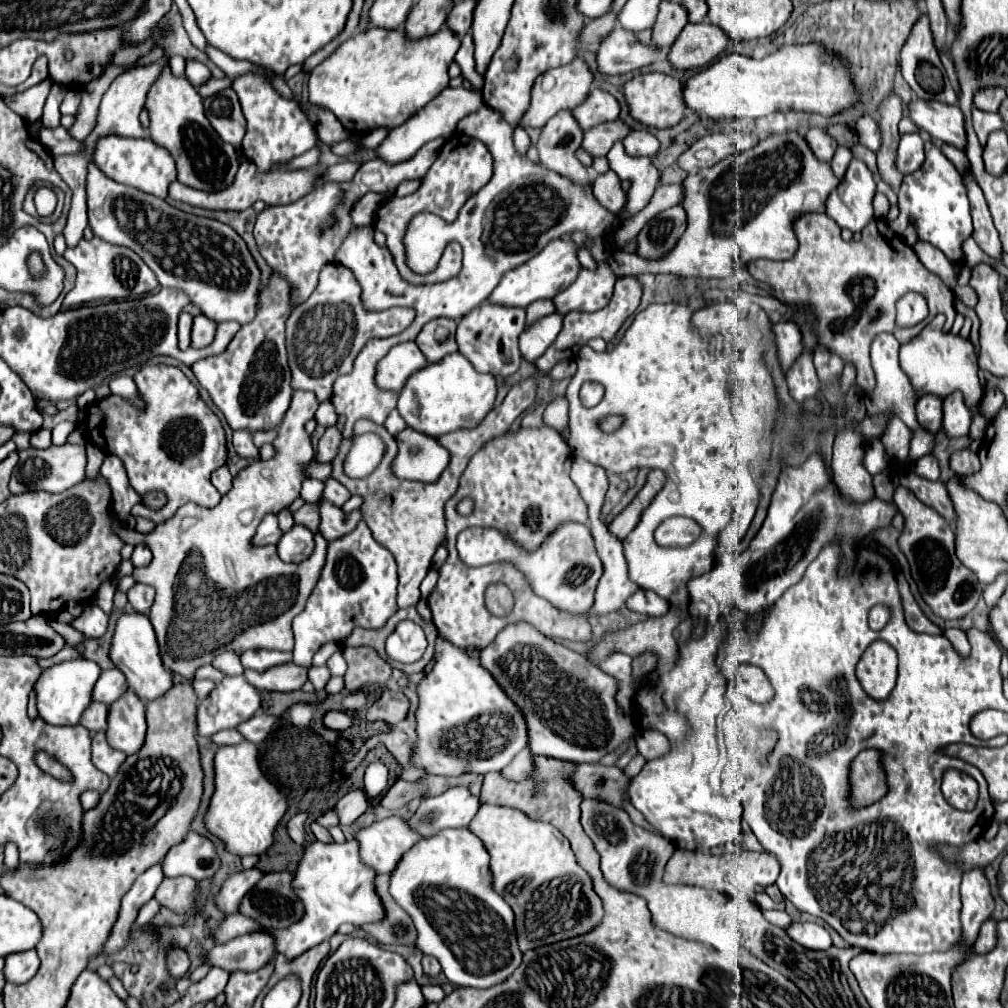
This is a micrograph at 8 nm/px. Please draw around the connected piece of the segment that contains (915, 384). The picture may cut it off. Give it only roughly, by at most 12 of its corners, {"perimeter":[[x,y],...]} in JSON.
{"perimeter":[[935,317],[899,347],[899,365],[921,395],[961,391],[969,437],[985,433],[971,341]]}

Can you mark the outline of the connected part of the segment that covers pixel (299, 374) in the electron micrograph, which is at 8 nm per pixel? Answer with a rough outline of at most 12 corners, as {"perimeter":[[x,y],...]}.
{"perimeter":[[341,263],[287,319],[293,389],[319,401],[371,337],[415,313],[369,313]]}

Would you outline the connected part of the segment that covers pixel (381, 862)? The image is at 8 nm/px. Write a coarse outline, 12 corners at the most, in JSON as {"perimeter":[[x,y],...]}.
{"perimeter":[[389,817],[357,831],[361,861],[390,874],[411,849],[411,827]]}

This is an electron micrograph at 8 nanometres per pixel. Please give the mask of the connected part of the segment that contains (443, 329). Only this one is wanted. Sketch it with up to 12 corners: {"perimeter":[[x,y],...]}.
{"perimeter":[[433,319],[415,343],[429,363],[457,351],[453,319]]}

